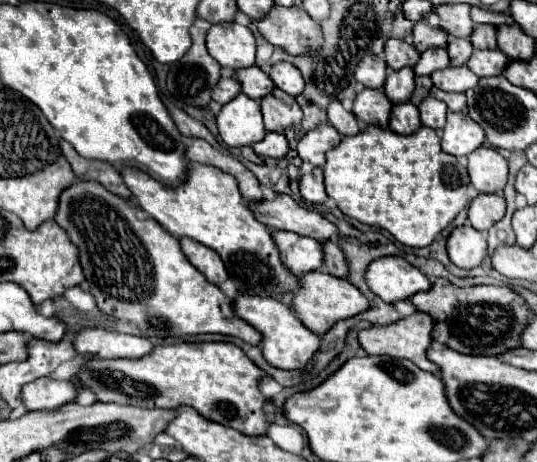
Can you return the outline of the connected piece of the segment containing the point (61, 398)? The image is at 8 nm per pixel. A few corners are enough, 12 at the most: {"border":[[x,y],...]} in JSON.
{"border":[[38,378],[22,386],[28,410],[54,410],[76,398],[72,382]]}

